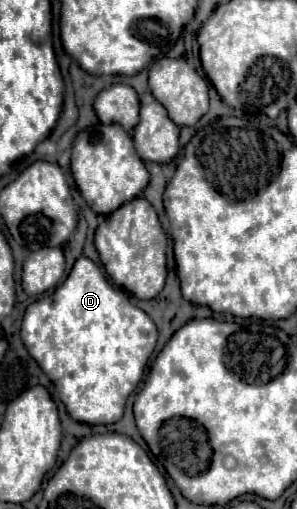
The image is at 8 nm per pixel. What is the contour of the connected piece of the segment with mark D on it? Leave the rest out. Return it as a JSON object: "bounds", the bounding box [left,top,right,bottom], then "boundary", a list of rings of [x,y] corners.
{"bounds":[20,256,158,424],"boundary":[[[86,256],[76,260],[68,278],[52,294],[26,308],[20,334],[30,356],[54,382],[68,416],[84,424],[114,424],[122,418],[126,400],[142,380],[144,366],[154,352],[158,338],[152,318],[136,308],[126,292],[110,286],[100,268]]]}

